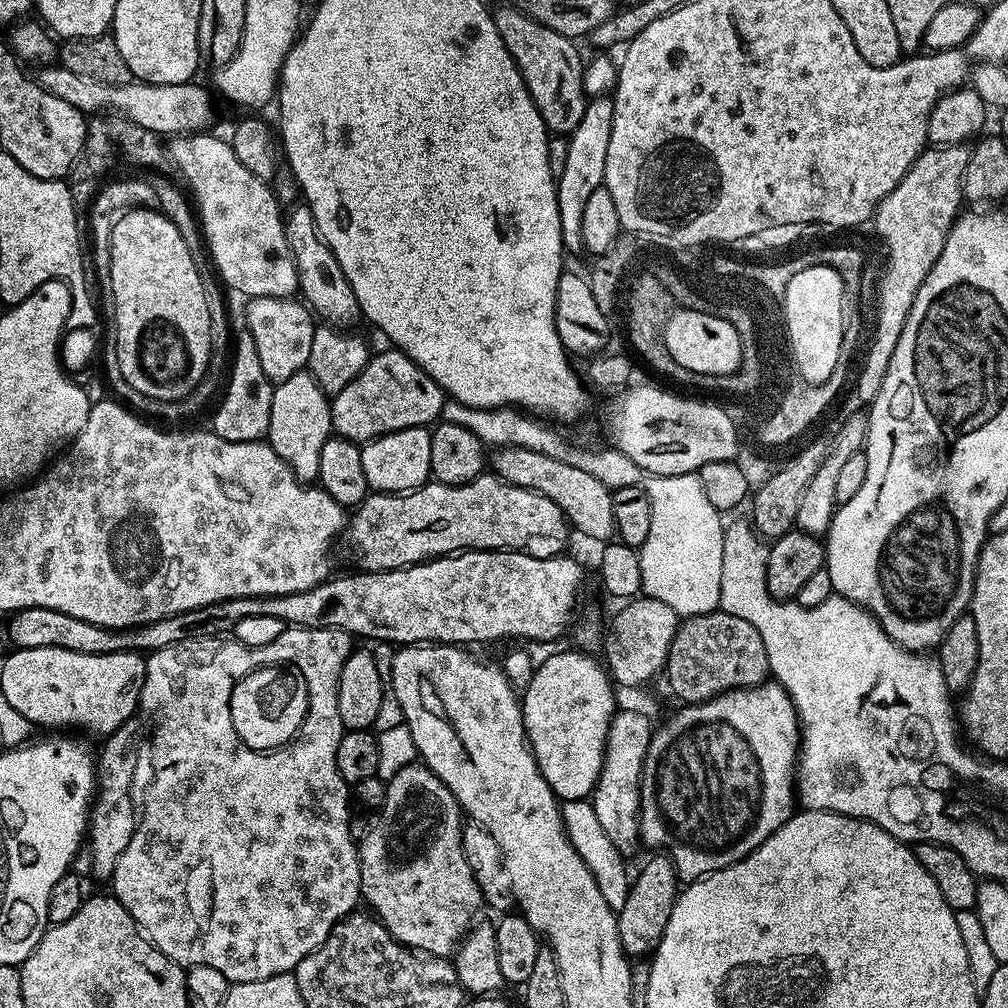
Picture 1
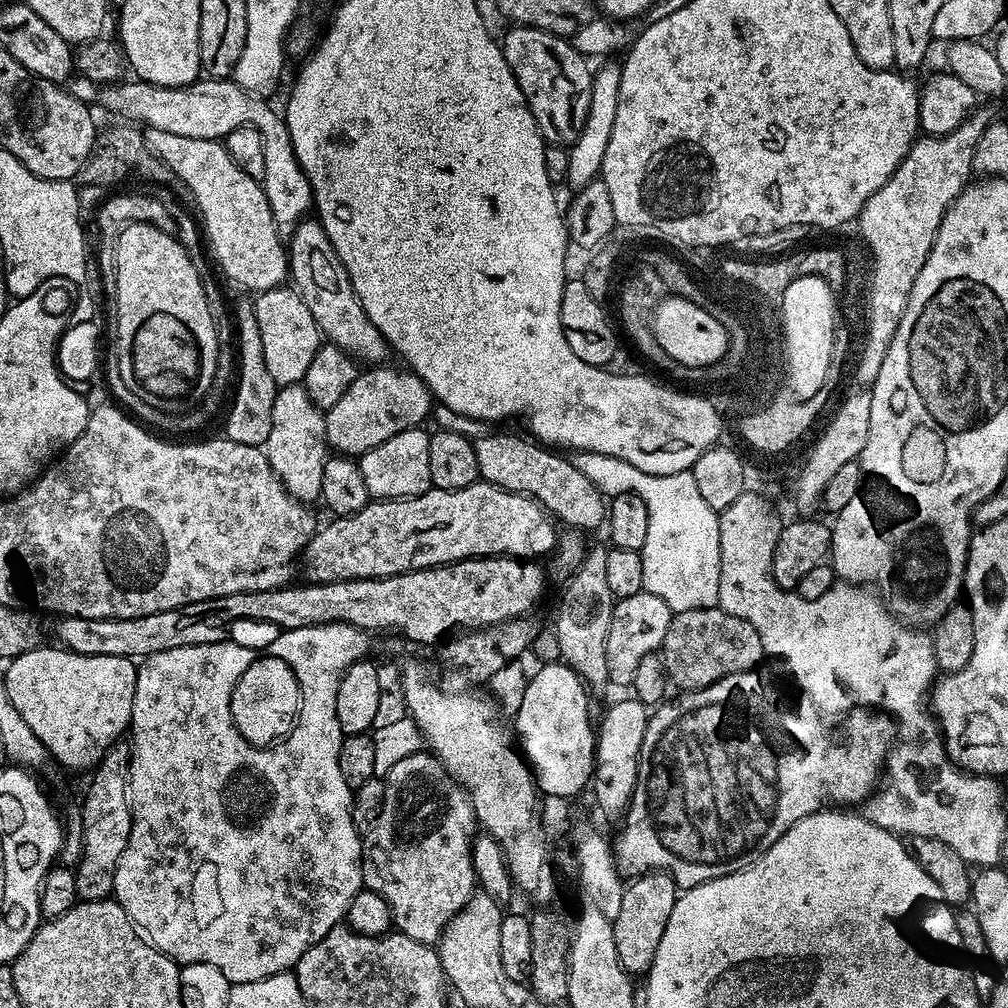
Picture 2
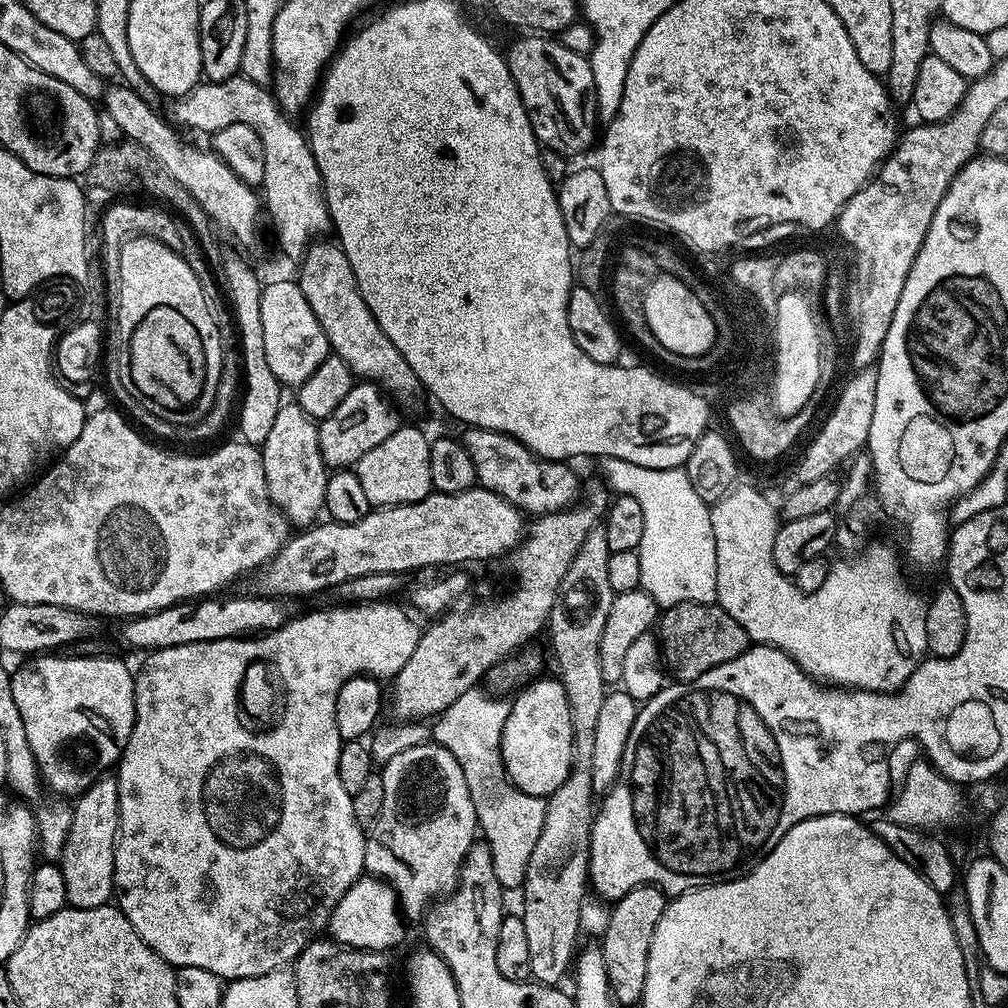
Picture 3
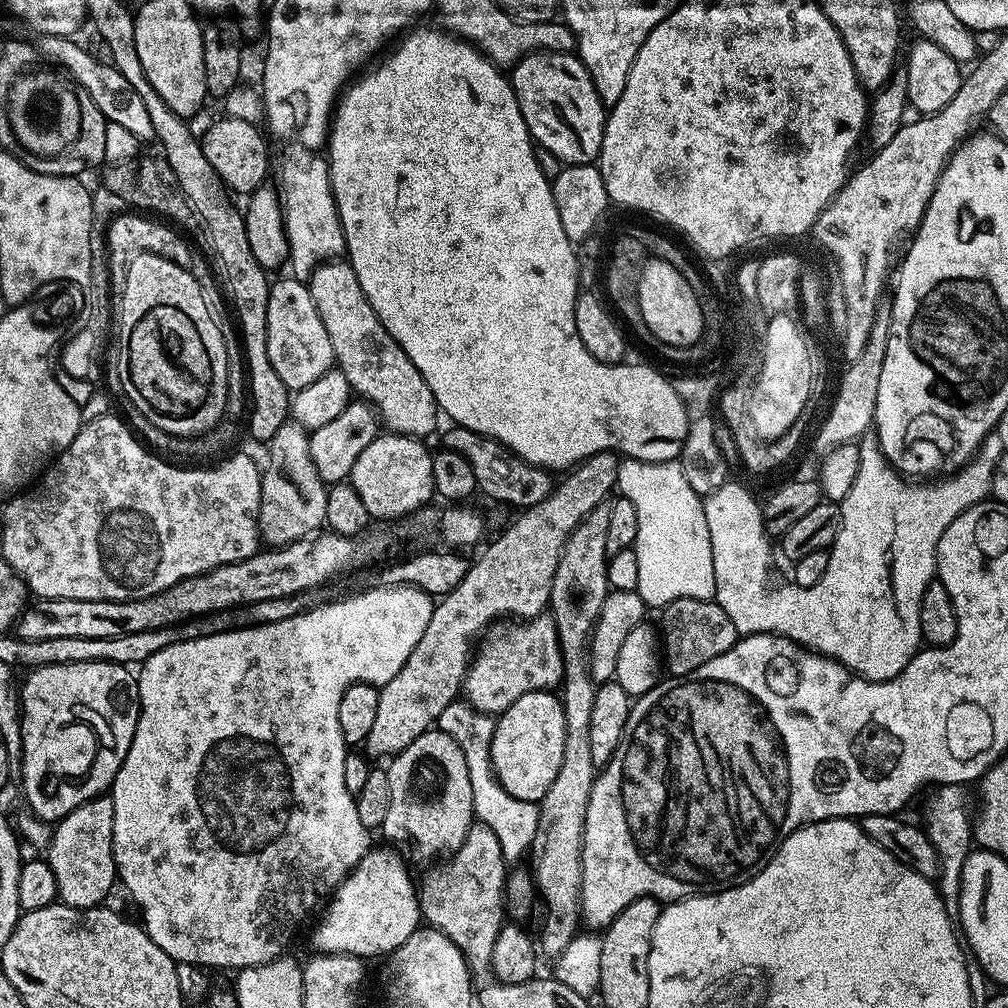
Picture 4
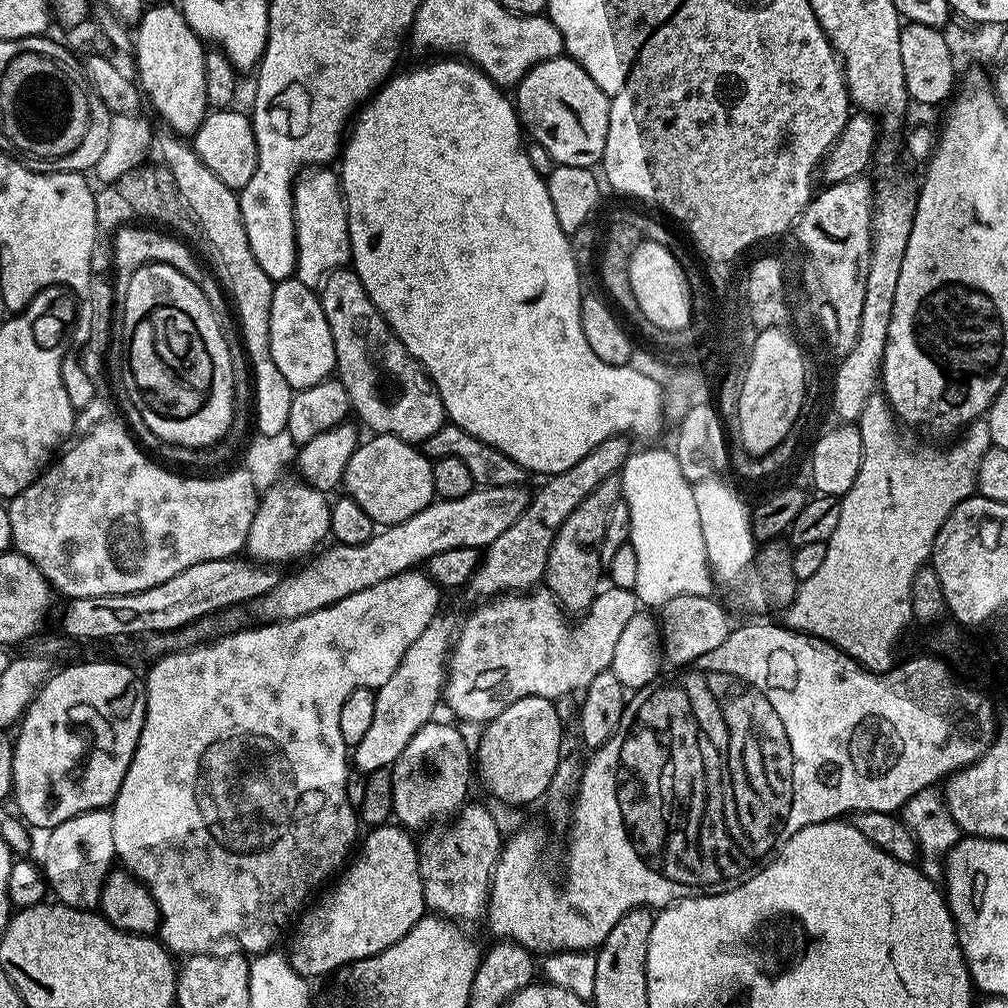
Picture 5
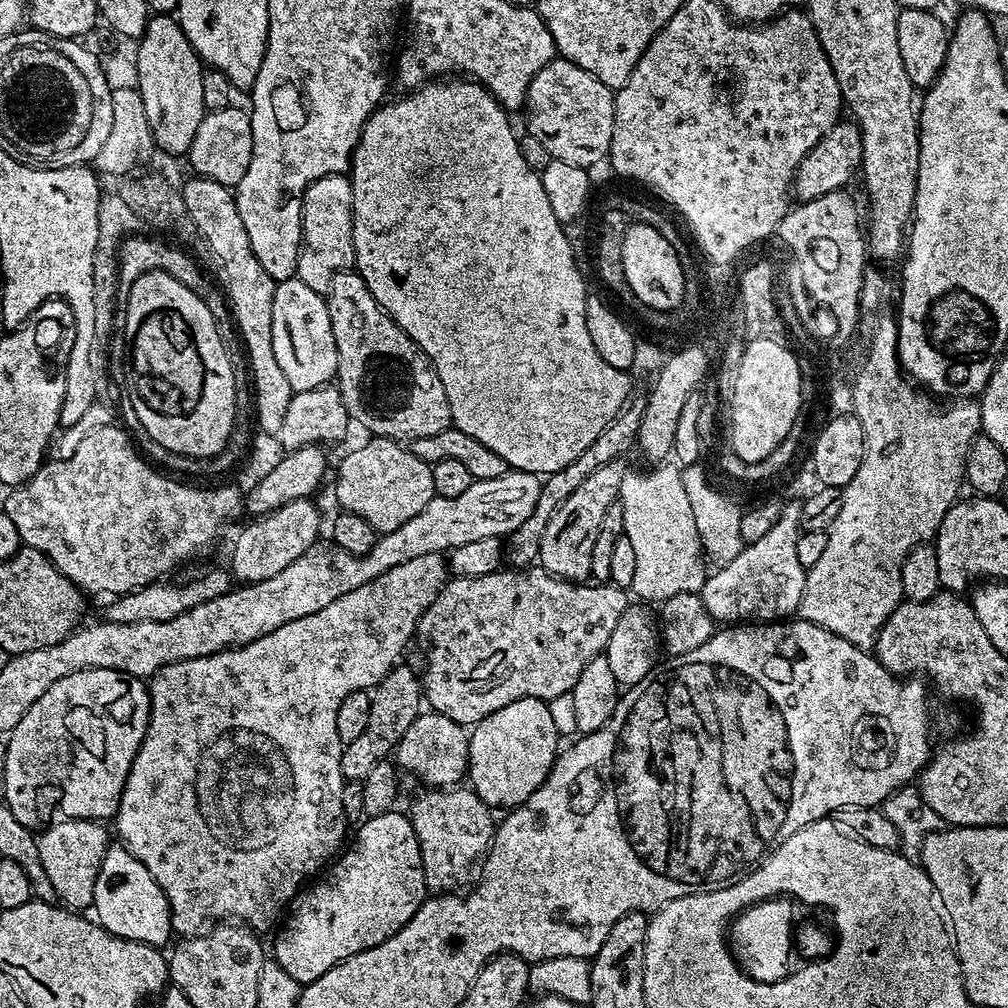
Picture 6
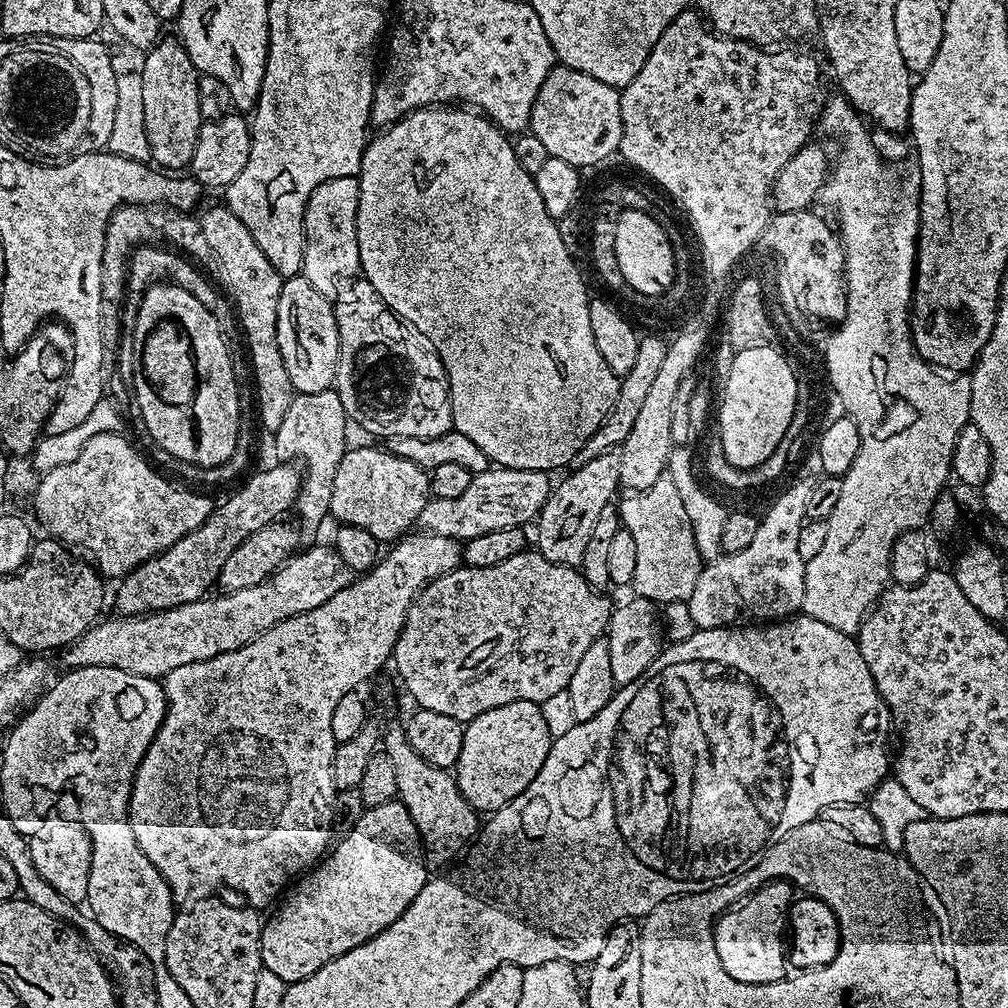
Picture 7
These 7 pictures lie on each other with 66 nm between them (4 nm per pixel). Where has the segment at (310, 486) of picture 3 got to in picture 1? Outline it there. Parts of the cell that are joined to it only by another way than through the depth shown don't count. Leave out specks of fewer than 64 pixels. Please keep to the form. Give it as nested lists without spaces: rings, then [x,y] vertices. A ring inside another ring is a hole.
[[[307,370],[286,378],[286,382],[275,385],[272,389],[272,401],[270,402],[270,426],[266,443],[290,466],[290,470],[302,482],[312,482],[318,477],[318,462],[322,459],[322,446],[326,446],[328,437],[333,435],[332,430],[332,406],[330,397],[314,382],[314,378]]]

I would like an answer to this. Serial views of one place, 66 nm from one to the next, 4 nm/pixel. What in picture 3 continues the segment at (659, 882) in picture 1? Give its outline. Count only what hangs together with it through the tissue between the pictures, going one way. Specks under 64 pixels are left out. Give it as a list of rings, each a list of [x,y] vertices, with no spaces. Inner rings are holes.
[[[640,884],[611,905],[609,925],[606,926],[602,937],[602,951],[608,967],[608,981],[621,1005],[641,1003],[646,986],[650,944],[658,922],[662,922],[662,914],[668,909],[669,903],[669,897],[656,885]]]

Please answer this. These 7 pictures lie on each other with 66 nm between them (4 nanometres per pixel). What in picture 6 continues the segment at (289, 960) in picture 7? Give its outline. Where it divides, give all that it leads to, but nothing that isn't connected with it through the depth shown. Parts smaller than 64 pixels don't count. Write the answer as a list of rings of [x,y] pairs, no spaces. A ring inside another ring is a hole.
[[[398,811],[367,817],[363,821],[365,824],[357,830],[352,845],[350,840],[339,859],[319,877],[320,884],[313,883],[307,890],[301,891],[294,907],[287,913],[288,928],[282,929],[276,936],[274,963],[282,966],[282,970],[286,970],[286,974],[290,974],[301,986],[314,982],[326,974],[326,970],[346,958],[386,942],[386,938],[406,926],[406,922],[410,922],[410,918],[414,918],[414,914],[423,906],[426,889],[420,843],[414,834],[411,819]]]

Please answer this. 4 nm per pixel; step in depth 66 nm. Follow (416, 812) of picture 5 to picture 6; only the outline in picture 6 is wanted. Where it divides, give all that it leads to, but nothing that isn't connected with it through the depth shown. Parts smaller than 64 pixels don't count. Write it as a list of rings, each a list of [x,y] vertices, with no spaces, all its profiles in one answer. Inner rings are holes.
[[[424,710],[414,718],[414,722],[410,722],[406,734],[402,734],[394,749],[394,760],[410,775],[421,776],[428,783],[425,785],[444,790],[459,785],[465,779],[468,770],[468,738],[465,725],[454,722],[443,712]]]

